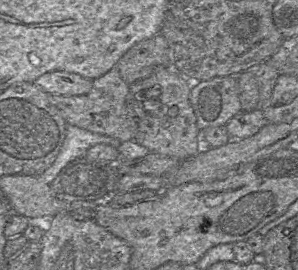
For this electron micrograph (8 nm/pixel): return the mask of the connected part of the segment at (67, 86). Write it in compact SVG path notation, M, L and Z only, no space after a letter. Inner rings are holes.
M50 71L38 77L35 85L48 94L74 96L90 92L93 80L66 71Z

